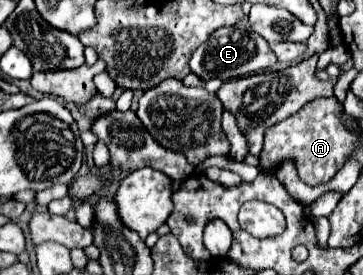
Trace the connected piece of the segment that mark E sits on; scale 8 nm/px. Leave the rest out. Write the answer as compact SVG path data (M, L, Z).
M238 23L232 27L220 27L216 29L206 43L202 43L194 55L190 57L190 71L198 75L202 81L208 81L212 77L218 77L222 81L252 75L258 71L264 71L266 67L272 67L276 63L276 55L270 51L270 45L266 39L262 39L258 33L250 31L248 25Z

